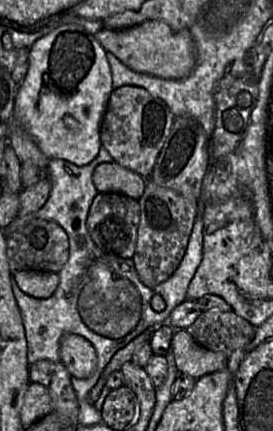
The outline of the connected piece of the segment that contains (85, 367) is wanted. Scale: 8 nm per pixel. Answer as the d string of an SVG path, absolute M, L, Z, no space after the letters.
M68 333L60 341L60 361L70 375L86 379L95 372L98 358L91 342L81 335Z

